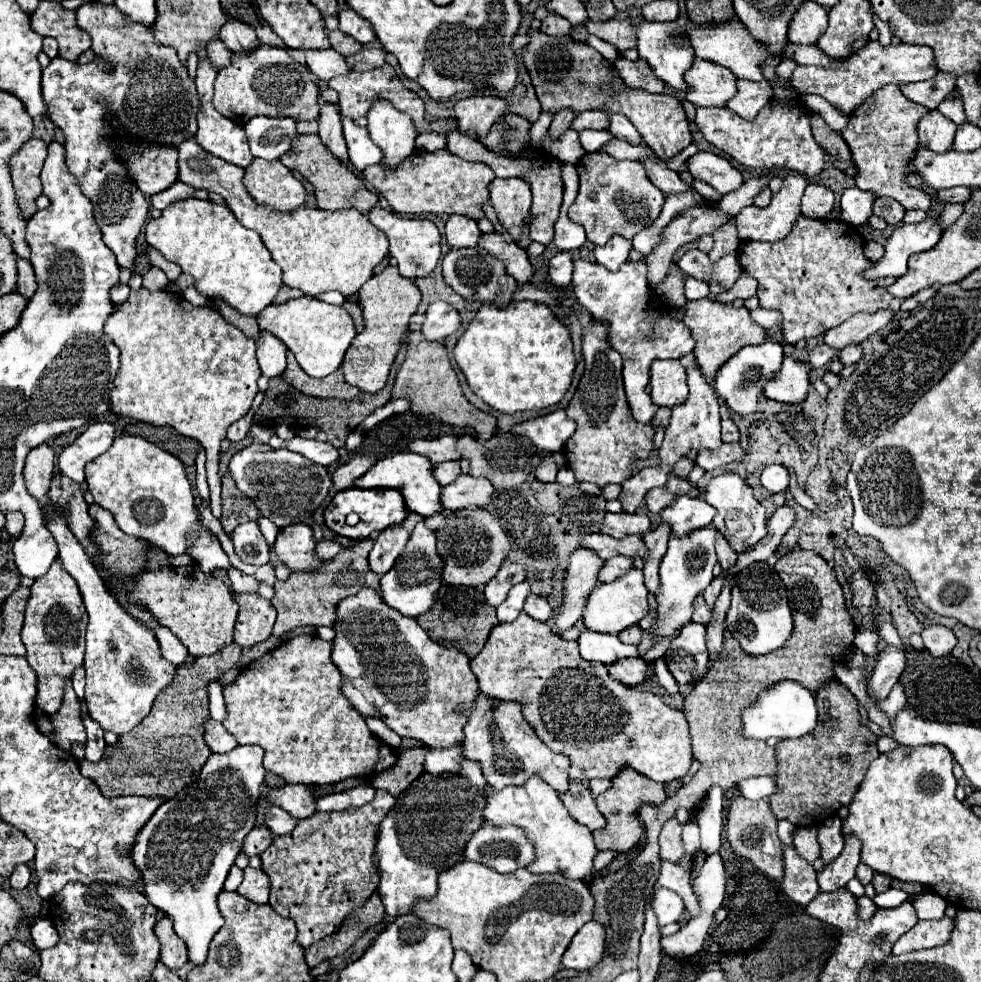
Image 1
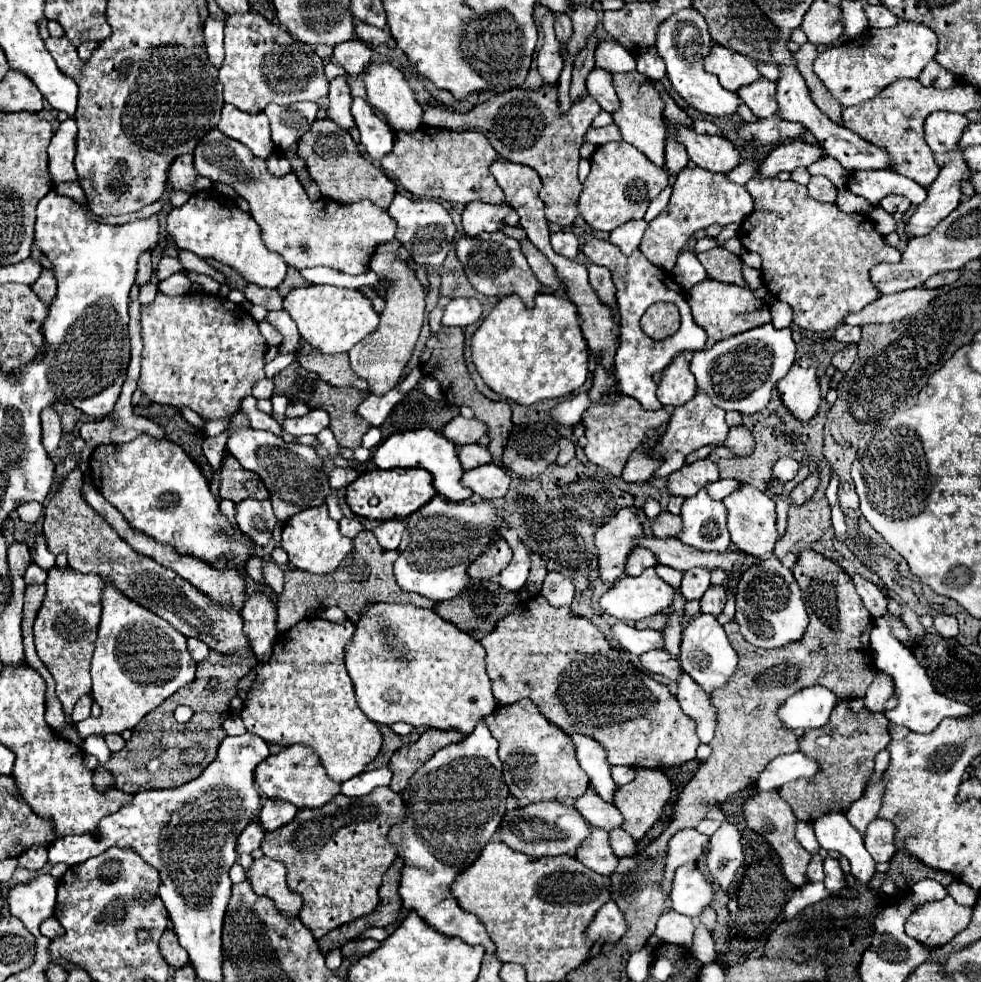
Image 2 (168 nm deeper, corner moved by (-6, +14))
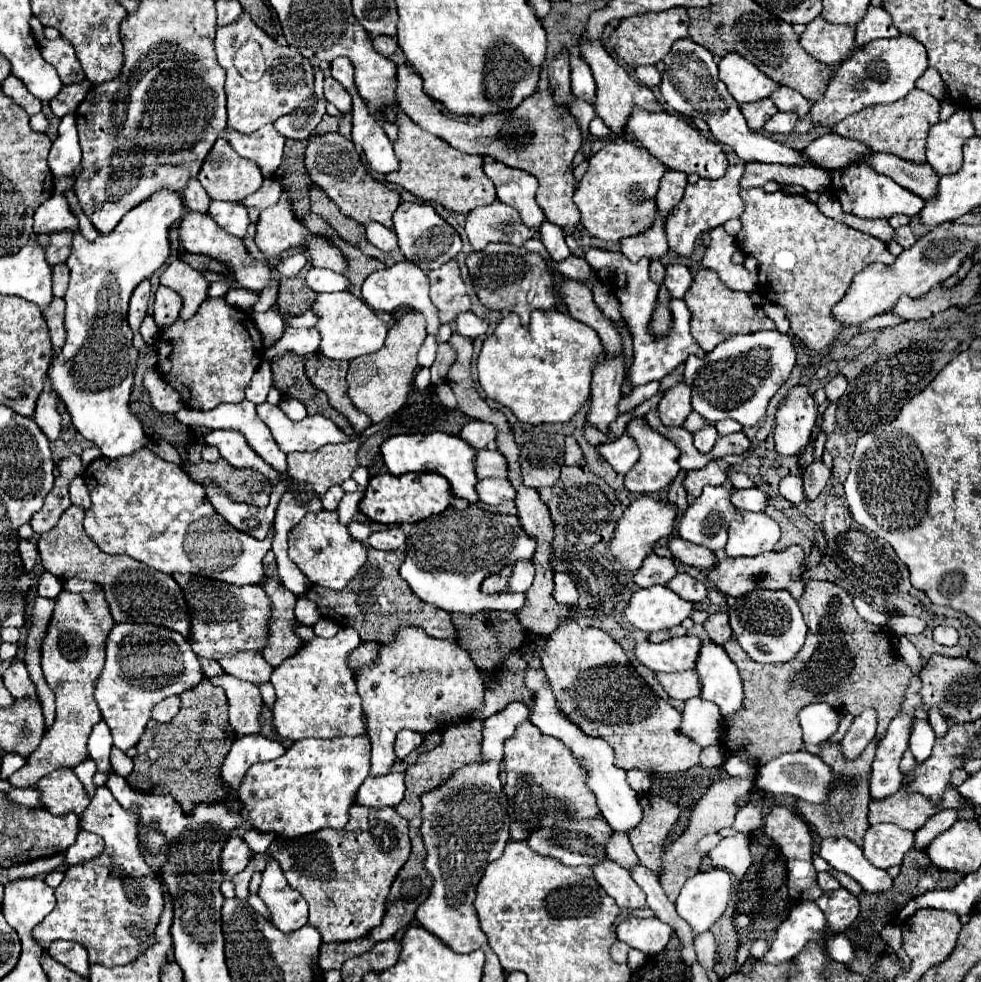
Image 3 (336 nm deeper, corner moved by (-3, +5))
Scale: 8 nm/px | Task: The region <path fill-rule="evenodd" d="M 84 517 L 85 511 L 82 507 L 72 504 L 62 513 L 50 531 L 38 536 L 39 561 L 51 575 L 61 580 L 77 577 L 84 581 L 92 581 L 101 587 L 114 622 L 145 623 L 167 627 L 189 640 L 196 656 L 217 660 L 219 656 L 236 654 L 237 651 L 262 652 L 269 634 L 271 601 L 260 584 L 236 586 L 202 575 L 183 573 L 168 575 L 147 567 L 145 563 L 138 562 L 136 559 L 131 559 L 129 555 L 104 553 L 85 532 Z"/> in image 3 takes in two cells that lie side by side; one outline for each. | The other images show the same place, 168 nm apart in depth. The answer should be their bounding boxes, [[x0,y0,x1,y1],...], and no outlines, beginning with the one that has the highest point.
[[38,504,191,640],[174,573,271,660]]

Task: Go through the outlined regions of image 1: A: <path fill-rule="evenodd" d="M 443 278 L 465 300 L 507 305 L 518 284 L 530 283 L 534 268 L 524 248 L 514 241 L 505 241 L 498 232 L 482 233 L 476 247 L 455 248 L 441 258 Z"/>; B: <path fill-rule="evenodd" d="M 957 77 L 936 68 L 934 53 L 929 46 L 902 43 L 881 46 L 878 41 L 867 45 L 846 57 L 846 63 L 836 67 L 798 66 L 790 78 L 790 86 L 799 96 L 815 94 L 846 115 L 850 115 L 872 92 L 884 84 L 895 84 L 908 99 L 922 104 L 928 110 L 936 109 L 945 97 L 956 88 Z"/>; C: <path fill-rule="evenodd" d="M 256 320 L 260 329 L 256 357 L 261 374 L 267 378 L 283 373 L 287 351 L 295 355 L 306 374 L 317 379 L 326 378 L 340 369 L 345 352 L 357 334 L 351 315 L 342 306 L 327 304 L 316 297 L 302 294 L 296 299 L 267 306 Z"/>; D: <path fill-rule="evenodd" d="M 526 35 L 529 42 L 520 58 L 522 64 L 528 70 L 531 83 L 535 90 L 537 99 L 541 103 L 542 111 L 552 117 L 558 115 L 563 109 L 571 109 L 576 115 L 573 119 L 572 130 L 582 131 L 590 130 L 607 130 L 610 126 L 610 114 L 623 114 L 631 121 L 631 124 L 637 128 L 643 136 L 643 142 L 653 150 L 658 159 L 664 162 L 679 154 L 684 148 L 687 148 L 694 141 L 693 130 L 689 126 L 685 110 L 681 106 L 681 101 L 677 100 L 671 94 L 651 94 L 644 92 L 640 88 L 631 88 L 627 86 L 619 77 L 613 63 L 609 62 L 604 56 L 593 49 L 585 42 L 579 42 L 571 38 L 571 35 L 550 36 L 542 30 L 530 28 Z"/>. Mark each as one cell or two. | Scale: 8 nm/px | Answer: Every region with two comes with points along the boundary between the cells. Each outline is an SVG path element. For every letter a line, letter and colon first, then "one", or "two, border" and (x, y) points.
A: two, border (476, 247), (482, 247), (498, 259), (503, 264), (505, 270), (518, 283)
B: two, border (939, 71), (928, 79), (907, 83), (901, 82), (898, 85)
C: two, border (260, 331), (264, 330), (272, 333), (288, 350)
D: two, border (576, 114), (585, 110), (601, 109), (609, 115)

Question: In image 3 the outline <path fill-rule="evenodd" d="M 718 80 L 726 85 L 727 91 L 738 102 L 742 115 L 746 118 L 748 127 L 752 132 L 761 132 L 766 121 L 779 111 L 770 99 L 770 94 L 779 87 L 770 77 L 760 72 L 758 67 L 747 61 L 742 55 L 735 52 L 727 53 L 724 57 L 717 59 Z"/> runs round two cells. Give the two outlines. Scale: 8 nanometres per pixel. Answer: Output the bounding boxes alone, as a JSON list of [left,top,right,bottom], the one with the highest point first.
[[717,52,779,104],[739,98,779,132]]

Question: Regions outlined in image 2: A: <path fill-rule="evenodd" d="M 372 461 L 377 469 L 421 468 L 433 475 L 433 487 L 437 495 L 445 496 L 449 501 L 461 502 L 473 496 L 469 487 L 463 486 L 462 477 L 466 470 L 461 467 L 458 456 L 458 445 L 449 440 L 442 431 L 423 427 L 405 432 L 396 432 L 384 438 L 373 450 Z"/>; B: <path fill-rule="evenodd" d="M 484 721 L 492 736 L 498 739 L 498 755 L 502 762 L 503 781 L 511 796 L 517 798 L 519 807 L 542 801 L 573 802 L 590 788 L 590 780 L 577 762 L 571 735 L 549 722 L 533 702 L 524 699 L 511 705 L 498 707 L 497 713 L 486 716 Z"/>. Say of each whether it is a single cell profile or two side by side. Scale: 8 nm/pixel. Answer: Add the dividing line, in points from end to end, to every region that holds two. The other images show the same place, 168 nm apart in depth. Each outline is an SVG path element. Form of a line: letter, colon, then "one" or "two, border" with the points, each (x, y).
A: one
B: one

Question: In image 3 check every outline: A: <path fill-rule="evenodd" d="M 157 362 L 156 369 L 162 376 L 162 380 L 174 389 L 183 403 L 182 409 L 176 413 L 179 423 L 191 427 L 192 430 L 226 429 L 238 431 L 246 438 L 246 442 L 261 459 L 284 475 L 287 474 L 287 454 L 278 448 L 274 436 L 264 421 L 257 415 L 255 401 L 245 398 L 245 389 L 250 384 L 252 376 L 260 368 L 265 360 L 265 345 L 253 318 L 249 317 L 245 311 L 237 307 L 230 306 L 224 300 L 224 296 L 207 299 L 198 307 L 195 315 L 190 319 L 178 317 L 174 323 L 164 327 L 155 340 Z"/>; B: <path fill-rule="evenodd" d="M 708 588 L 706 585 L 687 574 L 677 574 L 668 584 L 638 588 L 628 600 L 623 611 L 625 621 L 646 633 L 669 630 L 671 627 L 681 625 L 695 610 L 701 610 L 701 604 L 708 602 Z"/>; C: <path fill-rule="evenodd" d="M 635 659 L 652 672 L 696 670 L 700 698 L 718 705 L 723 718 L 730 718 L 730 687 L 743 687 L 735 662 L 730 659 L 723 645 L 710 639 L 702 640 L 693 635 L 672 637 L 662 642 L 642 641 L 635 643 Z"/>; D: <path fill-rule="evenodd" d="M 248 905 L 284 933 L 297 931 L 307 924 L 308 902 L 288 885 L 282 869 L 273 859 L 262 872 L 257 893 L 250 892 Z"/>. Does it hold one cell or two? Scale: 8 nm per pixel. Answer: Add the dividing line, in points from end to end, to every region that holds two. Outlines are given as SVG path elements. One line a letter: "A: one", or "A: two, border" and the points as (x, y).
A: two, border (245, 398), (239, 402), (218, 404), (207, 410), (192, 408), (187, 405), (183, 406)
B: two, border (665, 586), (691, 603), (700, 604)
C: two, border (702, 640), (694, 660), (695, 669)
D: two, border (257, 893), (257, 896), (269, 911), (271, 921)

